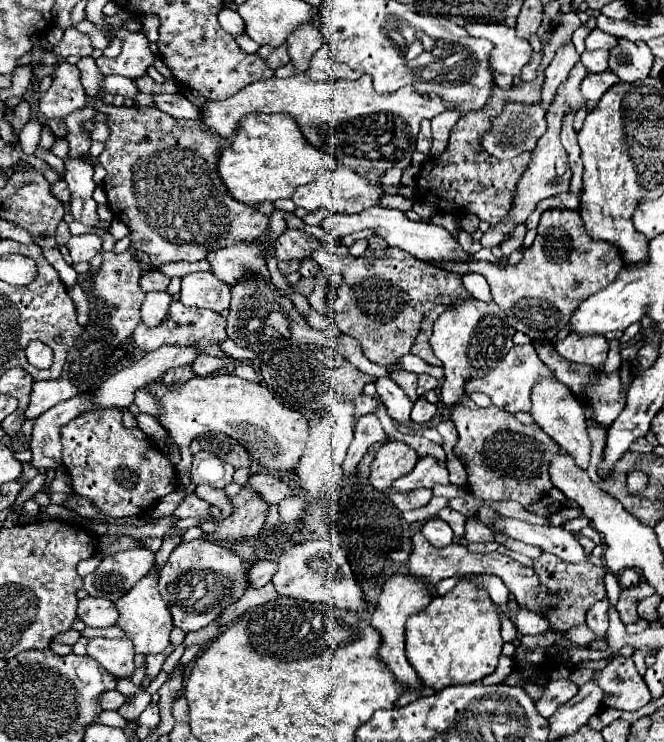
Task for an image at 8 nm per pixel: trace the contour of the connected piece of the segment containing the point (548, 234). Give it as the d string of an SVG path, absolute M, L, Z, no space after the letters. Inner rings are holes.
M551 208L541 214L535 242L525 250L519 264L499 268L491 262L475 260L463 264L447 262L443 268L459 274L483 274L491 286L495 304L505 312L513 330L519 330L533 340L555 340L557 332L565 328L567 318L571 318L571 310L575 310L583 298L589 298L617 278L623 268L623 258L619 258L619 250L609 242L591 242L577 210Z

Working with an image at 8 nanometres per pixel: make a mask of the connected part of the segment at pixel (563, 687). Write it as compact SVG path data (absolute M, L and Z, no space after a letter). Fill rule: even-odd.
M549 680L547 690L543 692L543 698L535 704L539 714L549 718L559 706L563 706L565 702L569 702L575 696L575 690L577 690L577 686L569 680Z

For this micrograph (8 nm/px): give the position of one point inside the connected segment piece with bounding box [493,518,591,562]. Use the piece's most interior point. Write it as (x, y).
(557, 541)

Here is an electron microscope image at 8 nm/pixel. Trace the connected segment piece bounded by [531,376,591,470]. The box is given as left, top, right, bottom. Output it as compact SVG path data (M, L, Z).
M551 376L539 378L535 382L535 386L531 390L531 416L543 430L547 430L547 434L551 434L551 438L555 438L555 442L559 442L559 446L563 446L571 454L571 458L575 460L575 464L579 468L585 470L589 466L591 440L587 436L583 408L563 382L559 382L557 378L551 378Z

